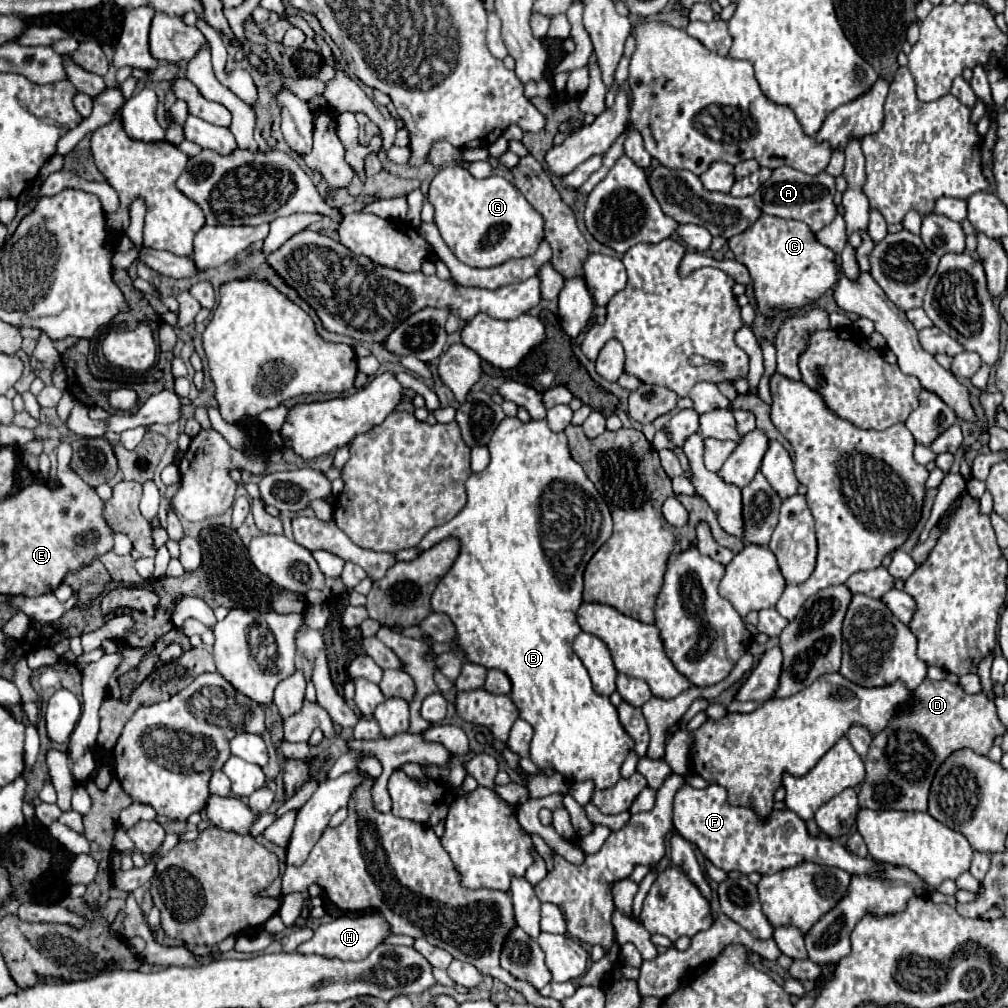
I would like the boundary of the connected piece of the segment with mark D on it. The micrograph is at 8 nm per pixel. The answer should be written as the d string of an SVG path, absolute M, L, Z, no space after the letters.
M925 679L913 693L911 705L895 709L895 717L871 739L865 761L867 779L859 791L859 807L863 809L927 811L931 781L939 765L959 749L971 749L987 757L995 737L1005 733L995 703L983 693L967 695L959 685L931 679Z

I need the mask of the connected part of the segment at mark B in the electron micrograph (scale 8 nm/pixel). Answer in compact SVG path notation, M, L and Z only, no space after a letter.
M505 417L501 421L501 425L495 429L495 433L493 433L493 437L489 441L489 453L491 453L491 463L487 465L487 469L481 471L481 473L473 473L467 479L467 483L465 483L465 487L467 487L467 503L465 503L465 507L451 521L447 521L445 525L431 529L423 537L423 541L419 543L421 549L431 549L433 545L437 545L439 541L443 541L447 537L457 537L461 541L461 553L459 553L455 565L449 569L449 573L437 585L437 589L433 593L433 599L431 599L431 607L433 607L433 611L447 613L451 617L451 621L457 627L457 641L465 649L467 659L471 663L477 663L477 665L483 665L483 667L501 669L509 677L509 681L513 685L511 699L519 707L521 719L527 721L533 727L533 731L535 731L533 741L531 741L531 761L537 763L543 769L551 767L551 769L559 771L565 779L571 779L573 783L591 781L595 791L611 789L611 787L615 787L615 781L619 781L619 777L621 777L619 775L621 763L633 751L633 741L625 733L625 729L621 727L619 717L617 717L617 709L611 705L609 697L601 697L601 695L597 695L593 691L587 669L583 667L581 659L571 649L573 639L581 633L581 627L577 625L577 609L583 603L583 571L585 571L589 559L597 553L597 549L613 533L613 521L611 521L609 507L603 501L603 497L599 495L599 491L595 489L595 485L585 475L585 471L581 469L581 465L571 459L569 449L567 449L565 433L553 433L547 427L547 421L521 423L517 417Z

